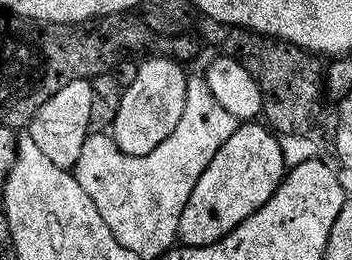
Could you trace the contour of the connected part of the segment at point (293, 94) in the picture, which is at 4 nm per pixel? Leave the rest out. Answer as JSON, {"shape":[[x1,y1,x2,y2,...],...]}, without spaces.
{"shape":[[236,28,229,34,227,57,241,62,262,88,267,125,280,136,311,131,320,114,320,101,326,98,326,66,320,63,323,61,300,46,255,34,253,30]]}

